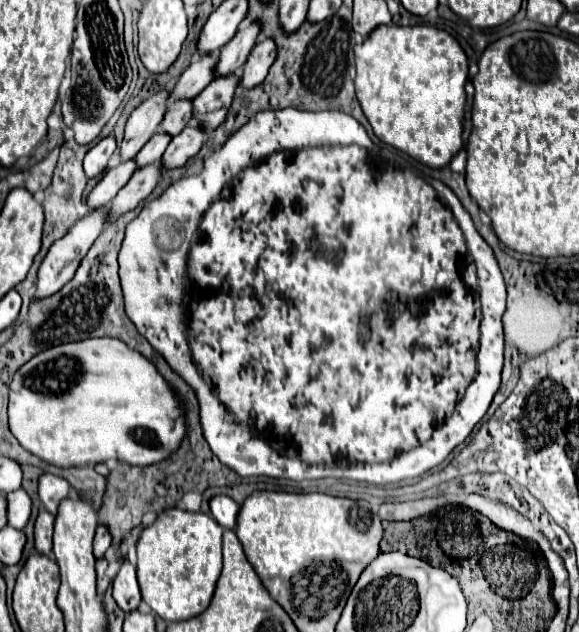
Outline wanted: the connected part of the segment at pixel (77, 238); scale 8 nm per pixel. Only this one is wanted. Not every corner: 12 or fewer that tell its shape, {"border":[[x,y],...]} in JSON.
{"border":[[104,211],[84,215],[52,243],[34,297],[72,279],[104,229]]}

